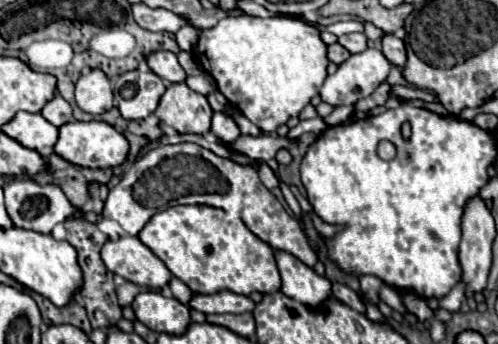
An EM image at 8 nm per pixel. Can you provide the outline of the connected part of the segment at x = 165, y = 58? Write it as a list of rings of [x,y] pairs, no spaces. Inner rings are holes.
[[[164,50],[154,52],[146,58],[146,62],[148,62],[150,70],[154,74],[158,74],[162,80],[168,80],[168,82],[174,82],[174,84],[186,80],[186,72],[178,64],[176,54],[172,54],[172,52],[164,52]]]

